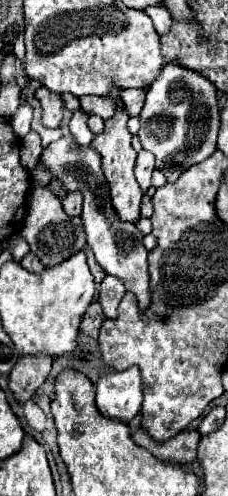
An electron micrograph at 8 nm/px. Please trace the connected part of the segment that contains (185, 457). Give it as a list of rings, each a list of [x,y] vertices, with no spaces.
[[[137,430],[133,434],[133,440],[147,448],[149,452],[153,452],[157,458],[161,458],[163,462],[173,462],[173,464],[193,464],[197,458],[197,442],[199,442],[201,434],[197,430],[185,430],[181,434],[177,434],[175,438],[171,438],[169,442],[161,444],[157,440],[153,440],[145,430]]]

